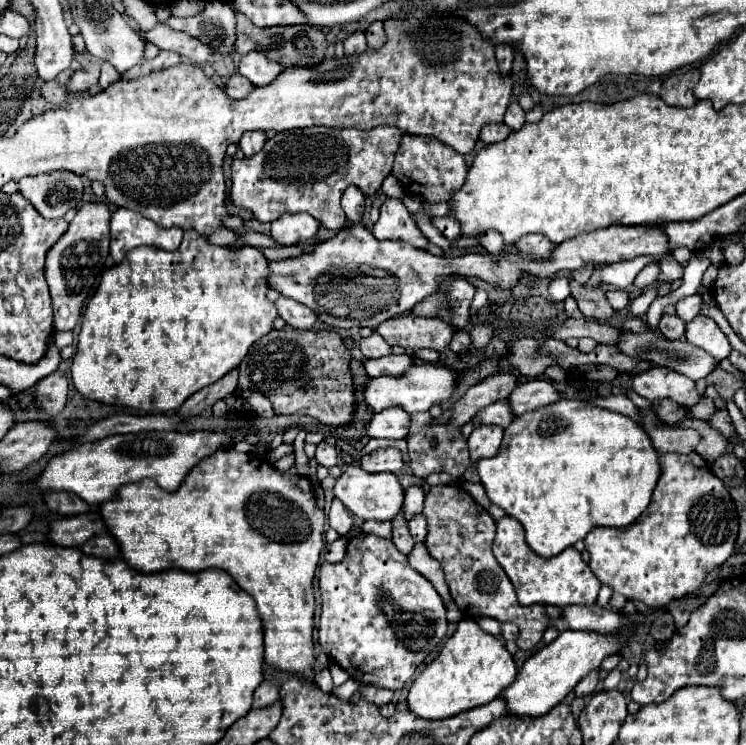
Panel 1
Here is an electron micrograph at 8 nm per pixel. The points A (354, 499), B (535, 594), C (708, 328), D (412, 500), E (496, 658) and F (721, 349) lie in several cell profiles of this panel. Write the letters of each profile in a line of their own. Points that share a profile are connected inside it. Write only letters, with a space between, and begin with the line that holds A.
A
B
C F
D
E

